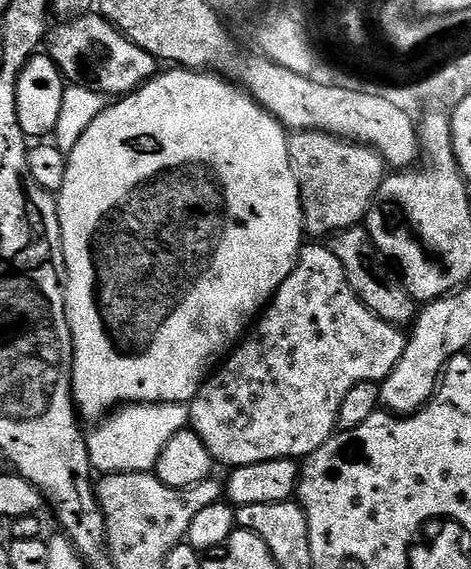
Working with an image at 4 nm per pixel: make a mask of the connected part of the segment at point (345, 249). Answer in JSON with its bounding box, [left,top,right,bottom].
[327,224,418,327]

